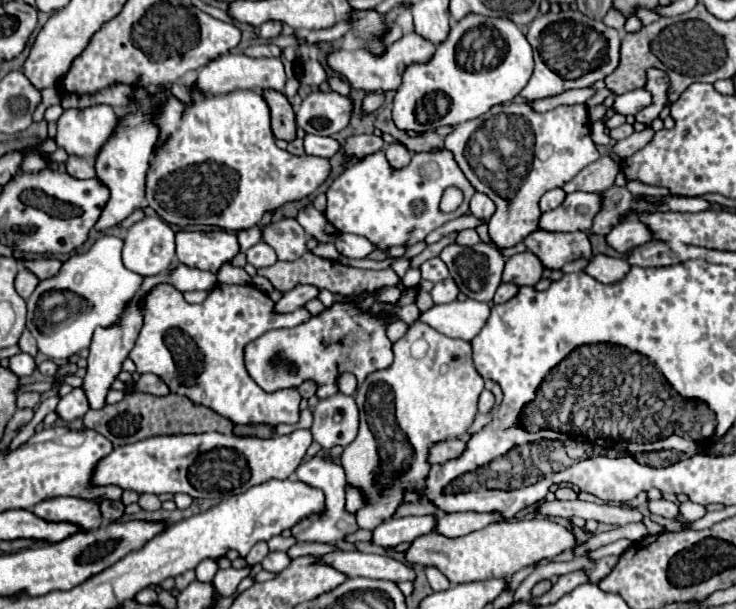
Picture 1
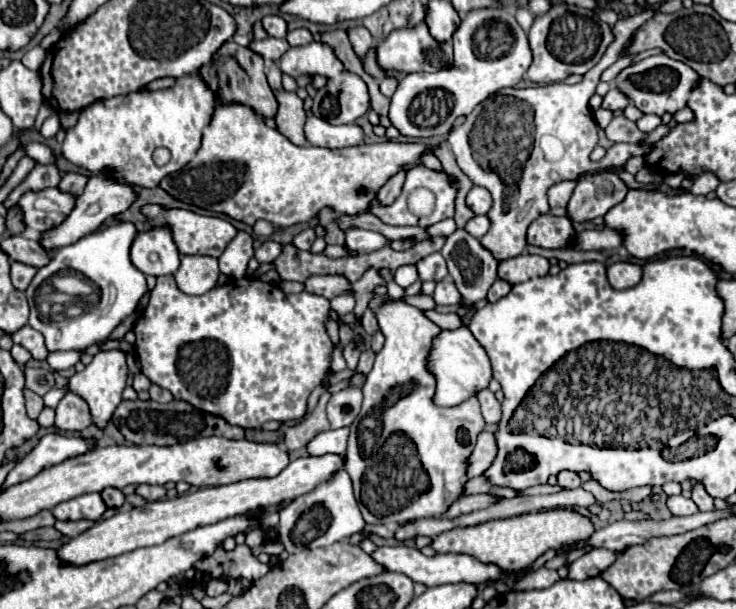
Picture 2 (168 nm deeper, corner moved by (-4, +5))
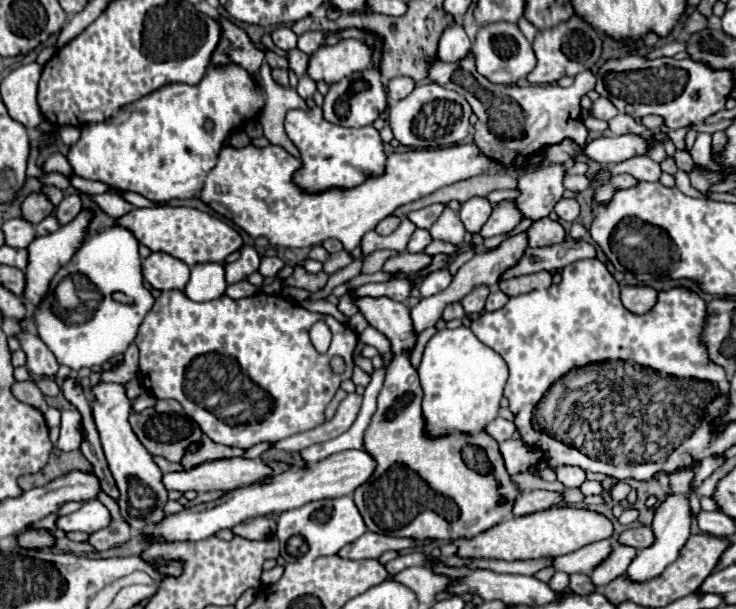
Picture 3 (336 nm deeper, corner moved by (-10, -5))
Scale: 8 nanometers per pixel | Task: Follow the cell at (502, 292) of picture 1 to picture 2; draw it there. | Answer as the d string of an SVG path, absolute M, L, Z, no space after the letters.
M496 280L496 282L490 286L486 300L488 300L488 302L496 302L496 300L500 300L502 296L506 296L506 294L510 292L510 288L512 288L512 286L510 286L508 282L504 282L504 280Z

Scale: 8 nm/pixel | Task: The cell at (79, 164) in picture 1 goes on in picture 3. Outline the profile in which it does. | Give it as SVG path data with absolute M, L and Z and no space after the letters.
M68 194L64 196L64 200L60 202L58 210L56 210L56 218L60 224L68 224L78 212L82 210L82 200L78 194Z

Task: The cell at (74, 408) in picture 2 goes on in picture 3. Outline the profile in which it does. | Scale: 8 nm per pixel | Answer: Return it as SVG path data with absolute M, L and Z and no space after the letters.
M62 410L62 424L60 424L60 438L56 448L60 450L76 450L82 442L82 414L78 410Z

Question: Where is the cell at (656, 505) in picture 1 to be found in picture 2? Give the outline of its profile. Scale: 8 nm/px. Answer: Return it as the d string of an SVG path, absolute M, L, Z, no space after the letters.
M670 496L668 498L668 508L674 516L692 516L698 512L698 506L694 504L692 498L684 498L684 496Z

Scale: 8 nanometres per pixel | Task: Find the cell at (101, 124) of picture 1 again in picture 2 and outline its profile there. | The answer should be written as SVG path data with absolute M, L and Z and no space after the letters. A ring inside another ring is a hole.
M190 74L182 76L176 80L174 86L164 88L164 90L138 90L132 94L116 96L116 98L106 98L100 102L94 102L92 106L84 108L80 112L78 124L68 130L66 140L62 144L62 156L76 164L82 170L88 170L90 174L100 174L102 170L110 170L108 176L124 180L134 186L142 188L156 188L162 178L168 174L184 168L194 156L196 150L200 148L200 138L204 132L204 126L212 120L212 110L216 106L216 94L208 90L208 84L200 78L200 74ZM164 146L172 152L172 158L166 166L156 166L152 160L154 148Z

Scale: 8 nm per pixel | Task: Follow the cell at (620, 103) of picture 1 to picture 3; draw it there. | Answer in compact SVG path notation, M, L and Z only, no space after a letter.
M598 98L598 100L594 102L592 116L600 118L600 120L612 120L616 114L618 114L618 110L614 108L614 104L612 104L610 100L606 100L606 98Z

